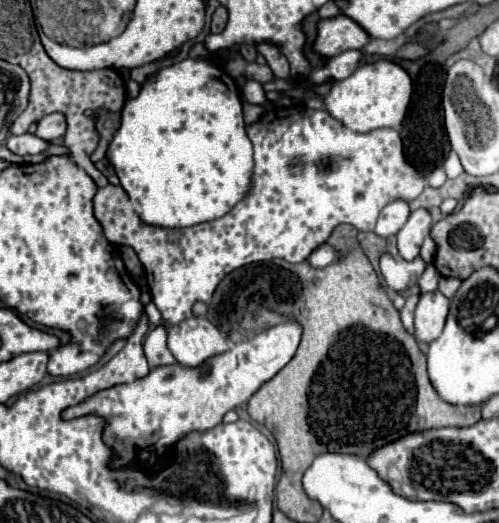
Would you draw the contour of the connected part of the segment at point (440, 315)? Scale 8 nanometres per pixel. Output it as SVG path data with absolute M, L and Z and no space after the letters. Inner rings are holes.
M424 293L414 311L414 335L418 341L434 341L446 323L450 301L440 293Z

